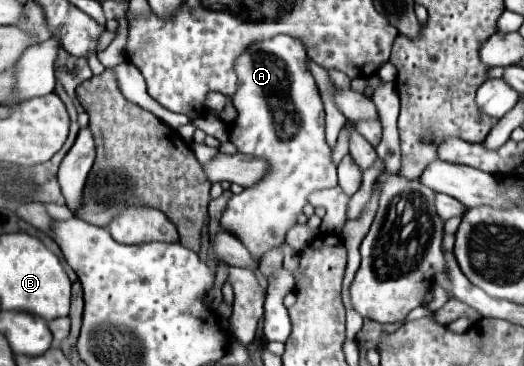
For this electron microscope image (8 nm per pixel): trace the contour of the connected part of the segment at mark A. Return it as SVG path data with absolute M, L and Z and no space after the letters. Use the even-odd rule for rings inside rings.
M276 35L266 41L256 41L254 47L246 47L234 63L234 71L238 75L238 89L232 95L238 117L234 119L234 127L230 127L230 141L236 145L238 153L260 157L268 163L266 175L262 181L244 189L240 195L232 197L224 211L220 213L220 227L230 231L252 255L256 263L256 271L260 271L262 257L278 243L284 241L286 231L296 223L296 215L302 213L308 203L308 195L316 189L336 187L336 167L330 159L330 147L324 139L324 105L314 83L312 73L306 65L308 57L304 45L290 35Z

